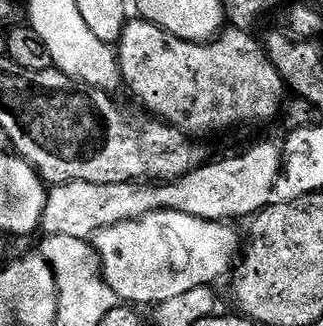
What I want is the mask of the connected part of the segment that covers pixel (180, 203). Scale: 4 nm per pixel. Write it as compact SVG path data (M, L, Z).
M263 141L236 157L209 161L179 180L166 183L65 183L54 186L43 204L42 232L47 235L73 235L73 239L87 241L105 227L132 221L156 213L159 209L181 211L206 221L231 223L234 217L254 218L256 213L272 204L275 184L283 168L283 150L278 144Z

